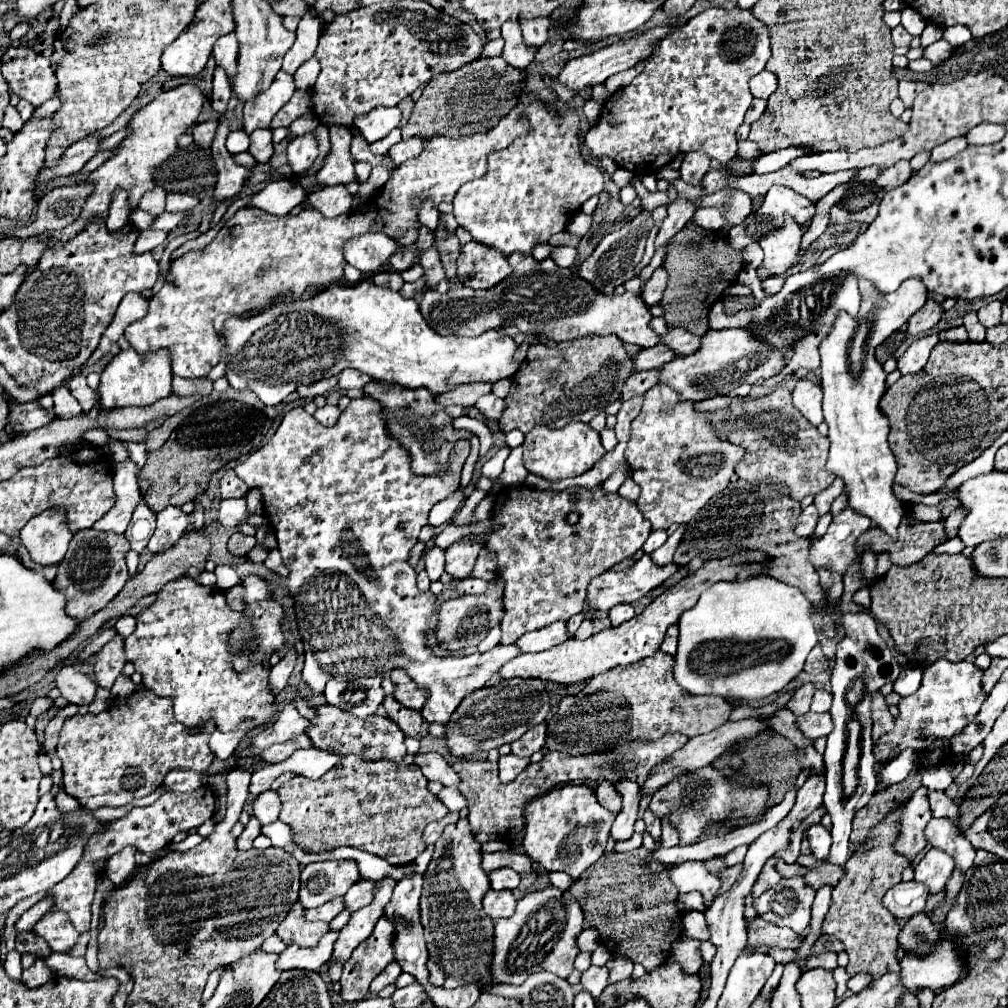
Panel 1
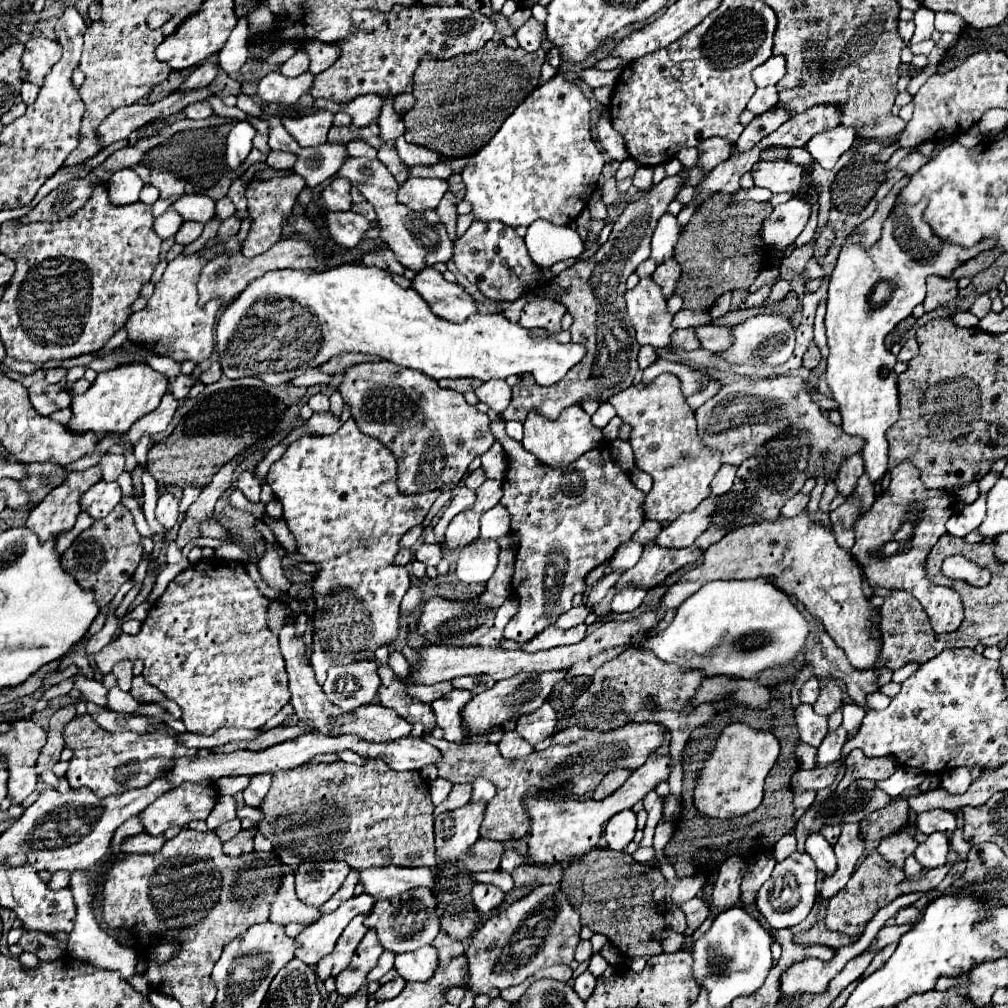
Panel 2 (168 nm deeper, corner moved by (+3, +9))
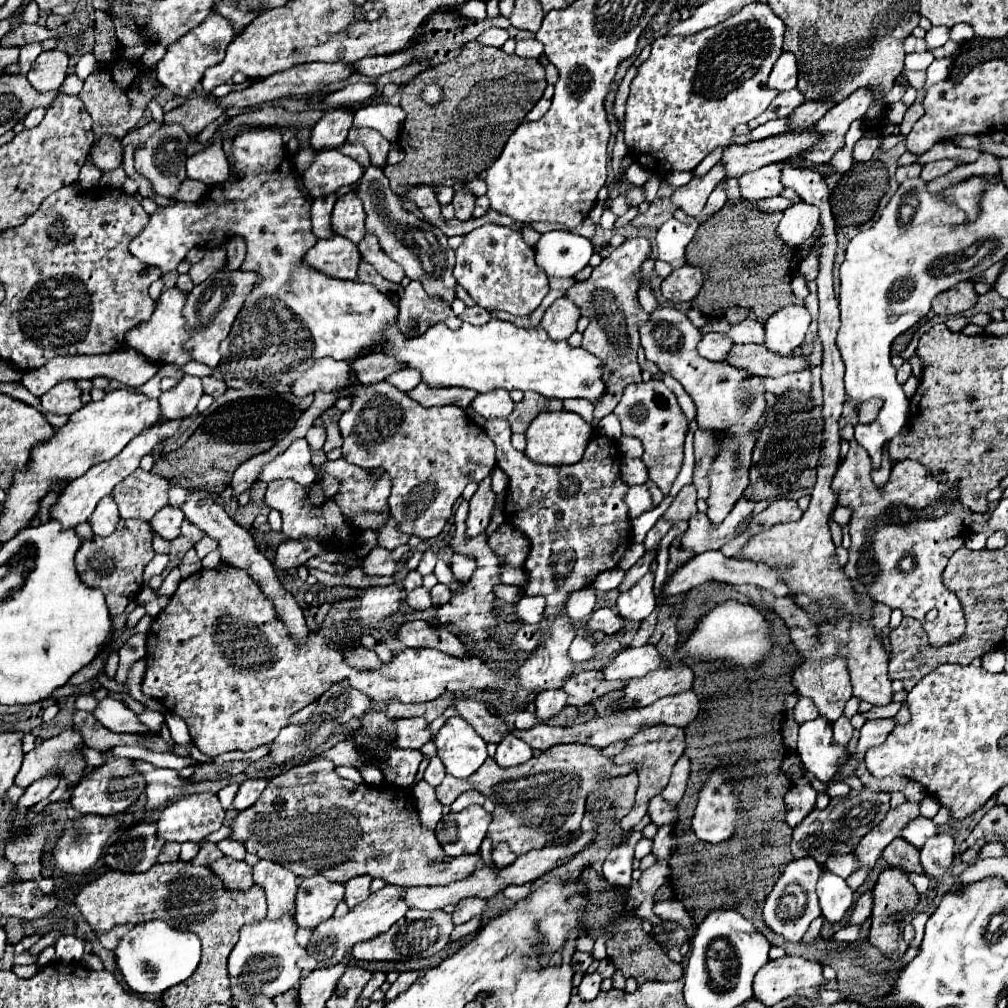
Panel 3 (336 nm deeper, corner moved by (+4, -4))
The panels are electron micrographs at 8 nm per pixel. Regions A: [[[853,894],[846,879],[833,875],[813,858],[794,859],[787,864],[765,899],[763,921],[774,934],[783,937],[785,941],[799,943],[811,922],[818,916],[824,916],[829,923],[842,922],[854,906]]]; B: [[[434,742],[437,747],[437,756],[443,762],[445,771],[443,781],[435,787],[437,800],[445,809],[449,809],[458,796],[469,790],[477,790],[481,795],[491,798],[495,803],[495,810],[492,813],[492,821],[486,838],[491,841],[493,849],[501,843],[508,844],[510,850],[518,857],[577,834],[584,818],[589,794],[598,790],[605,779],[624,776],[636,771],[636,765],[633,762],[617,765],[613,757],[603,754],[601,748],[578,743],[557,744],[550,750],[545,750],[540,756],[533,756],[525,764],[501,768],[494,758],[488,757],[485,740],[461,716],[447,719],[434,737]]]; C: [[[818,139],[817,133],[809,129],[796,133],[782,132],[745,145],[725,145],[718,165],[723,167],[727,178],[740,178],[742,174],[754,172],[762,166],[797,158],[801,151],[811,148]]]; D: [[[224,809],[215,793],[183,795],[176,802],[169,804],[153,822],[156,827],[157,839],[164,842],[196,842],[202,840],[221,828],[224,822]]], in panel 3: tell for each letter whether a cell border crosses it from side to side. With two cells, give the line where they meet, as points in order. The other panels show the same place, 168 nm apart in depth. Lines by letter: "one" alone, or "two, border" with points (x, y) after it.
A: two, border (823, 866), (815, 882), (817, 901), (822, 915)
B: two, border (488, 757), (467, 777), (457, 778), (448, 772), (445, 773)
C: one
D: one

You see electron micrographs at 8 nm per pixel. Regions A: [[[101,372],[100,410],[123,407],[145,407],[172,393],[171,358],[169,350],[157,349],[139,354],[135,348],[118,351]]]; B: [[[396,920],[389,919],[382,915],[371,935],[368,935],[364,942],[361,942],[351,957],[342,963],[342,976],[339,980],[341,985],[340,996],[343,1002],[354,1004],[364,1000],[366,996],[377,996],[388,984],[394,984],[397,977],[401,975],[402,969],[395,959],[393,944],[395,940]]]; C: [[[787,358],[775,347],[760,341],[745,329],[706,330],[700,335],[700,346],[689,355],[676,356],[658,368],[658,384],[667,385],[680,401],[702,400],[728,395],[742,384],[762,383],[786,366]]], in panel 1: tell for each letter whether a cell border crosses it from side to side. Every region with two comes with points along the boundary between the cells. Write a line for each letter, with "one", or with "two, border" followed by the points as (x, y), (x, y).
A: one
B: two, border (395, 961), (391, 961), (370, 982), (368, 987), (369, 995)
C: one

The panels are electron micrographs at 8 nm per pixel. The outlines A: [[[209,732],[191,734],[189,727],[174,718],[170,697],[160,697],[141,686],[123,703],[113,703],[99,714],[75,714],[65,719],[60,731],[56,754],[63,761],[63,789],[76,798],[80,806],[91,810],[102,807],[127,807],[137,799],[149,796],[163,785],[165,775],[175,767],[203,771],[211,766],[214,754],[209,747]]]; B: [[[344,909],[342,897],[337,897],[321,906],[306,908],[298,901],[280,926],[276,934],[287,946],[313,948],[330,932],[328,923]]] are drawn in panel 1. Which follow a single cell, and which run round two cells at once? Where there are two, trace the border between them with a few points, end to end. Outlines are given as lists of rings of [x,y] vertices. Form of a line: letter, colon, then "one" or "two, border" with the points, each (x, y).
A: one
B: two, border (304, 909), (301, 912), (303, 919), (328, 922)

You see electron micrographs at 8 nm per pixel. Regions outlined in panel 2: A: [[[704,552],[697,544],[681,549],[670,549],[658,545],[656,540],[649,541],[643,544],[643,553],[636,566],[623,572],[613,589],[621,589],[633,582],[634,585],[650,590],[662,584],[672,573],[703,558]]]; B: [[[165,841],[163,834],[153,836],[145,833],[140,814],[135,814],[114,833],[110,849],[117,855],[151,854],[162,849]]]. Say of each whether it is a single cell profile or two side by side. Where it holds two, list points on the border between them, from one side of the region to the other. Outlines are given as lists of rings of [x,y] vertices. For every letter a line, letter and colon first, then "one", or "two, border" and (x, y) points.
A: one
B: two, border (143, 831), (141, 830), (128, 836), (119, 847), (120, 854)

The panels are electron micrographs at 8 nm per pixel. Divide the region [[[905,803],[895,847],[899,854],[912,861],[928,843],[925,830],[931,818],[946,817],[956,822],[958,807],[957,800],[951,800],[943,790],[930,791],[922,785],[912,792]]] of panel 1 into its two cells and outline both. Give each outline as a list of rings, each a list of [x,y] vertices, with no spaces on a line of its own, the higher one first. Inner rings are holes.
[[[918,786],[906,801],[904,814],[901,815],[901,829],[896,840],[896,849],[899,854],[904,854],[912,861],[928,843],[925,836],[926,826],[931,821],[932,810],[925,786]]]
[[[943,790],[930,791],[929,803],[934,817],[946,817],[956,822],[958,820],[957,800],[951,800]]]

